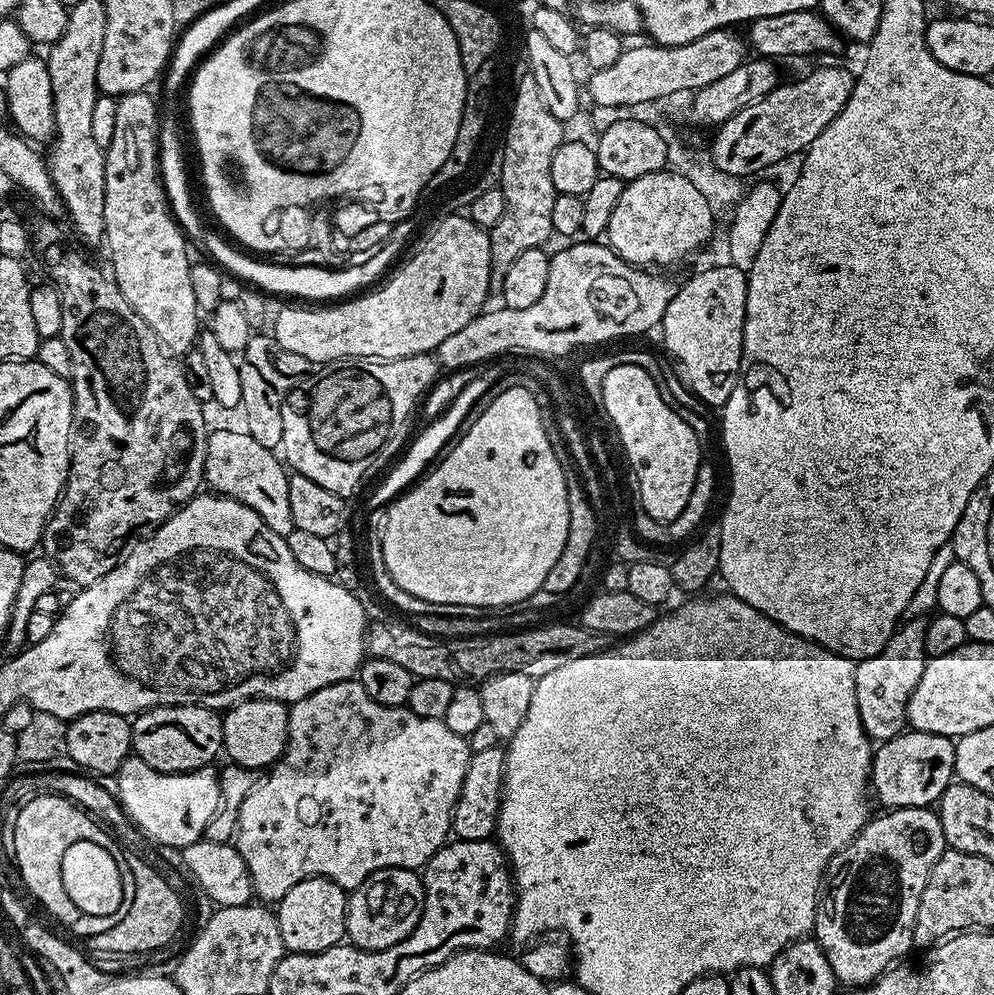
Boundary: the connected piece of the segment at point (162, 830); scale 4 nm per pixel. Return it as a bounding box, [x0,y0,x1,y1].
[114,754,220,850]

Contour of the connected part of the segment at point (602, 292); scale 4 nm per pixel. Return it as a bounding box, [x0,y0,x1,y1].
[435,242,678,368]

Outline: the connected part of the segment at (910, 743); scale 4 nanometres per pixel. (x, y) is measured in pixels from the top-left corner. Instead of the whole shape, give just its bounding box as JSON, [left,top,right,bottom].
[870,730,956,809]

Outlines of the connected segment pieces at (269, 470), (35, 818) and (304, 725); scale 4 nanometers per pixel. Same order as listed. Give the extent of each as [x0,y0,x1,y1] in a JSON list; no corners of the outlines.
[[204,428,292,537],[10,796,101,926],[234,678,472,902]]

